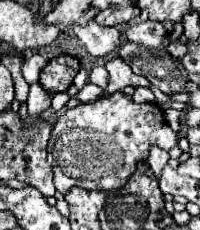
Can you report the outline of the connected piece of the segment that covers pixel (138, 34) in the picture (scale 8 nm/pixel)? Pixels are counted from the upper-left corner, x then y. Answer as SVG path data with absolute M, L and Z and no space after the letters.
M142 22L138 26L128 26L124 30L126 38L140 44L142 48L156 48L156 46L164 46L164 38L166 38L166 28L160 22Z

